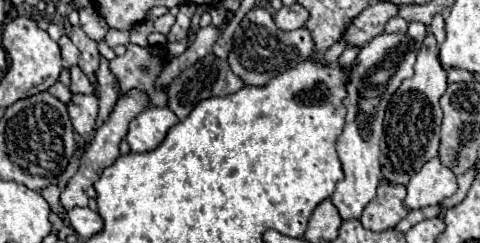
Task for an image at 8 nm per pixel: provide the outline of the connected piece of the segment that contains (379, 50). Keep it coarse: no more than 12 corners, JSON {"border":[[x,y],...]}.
{"border":[[426,26],[362,46],[332,204],[360,218],[380,184],[382,120]]}

